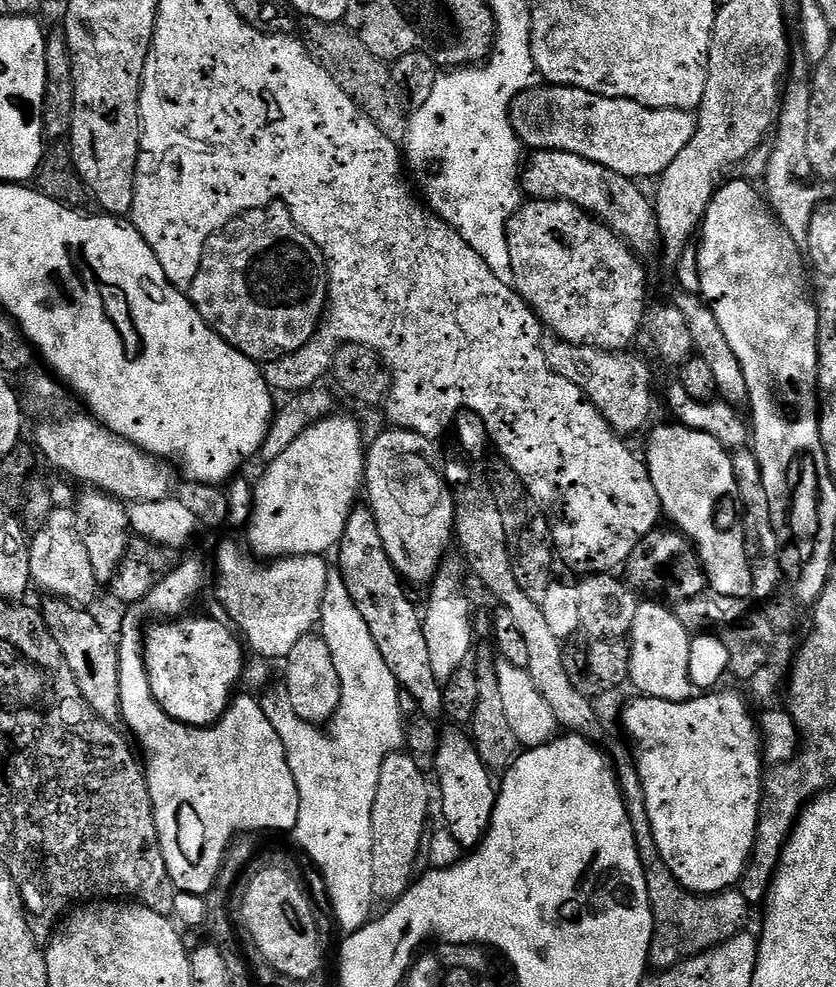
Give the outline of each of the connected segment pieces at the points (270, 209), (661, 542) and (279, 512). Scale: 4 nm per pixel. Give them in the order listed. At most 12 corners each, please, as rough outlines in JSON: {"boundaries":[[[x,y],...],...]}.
{"boundaries":[[[283,204],[205,242],[198,314],[257,362],[306,346],[328,261]],[[657,527],[634,546],[627,583],[664,602],[702,595],[692,541]],[[333,414],[267,461],[247,547],[324,556],[364,488],[360,424]]]}

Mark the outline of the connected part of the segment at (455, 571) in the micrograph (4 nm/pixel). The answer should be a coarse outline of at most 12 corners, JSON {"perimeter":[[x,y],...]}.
{"perimeter":[[445,559],[422,612],[434,678],[447,682],[472,648],[461,561]]}

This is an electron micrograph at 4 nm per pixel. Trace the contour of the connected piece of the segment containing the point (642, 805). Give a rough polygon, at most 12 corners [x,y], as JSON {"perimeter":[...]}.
{"perimeter":[[635,763],[614,773],[654,914],[656,970],[717,948],[749,927],[740,891],[697,896],[652,841]]}

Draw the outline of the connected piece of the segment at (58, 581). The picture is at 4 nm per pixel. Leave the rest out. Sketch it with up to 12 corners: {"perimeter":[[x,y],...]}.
{"perimeter":[[71,507],[30,540],[32,584],[91,605],[98,581]]}

